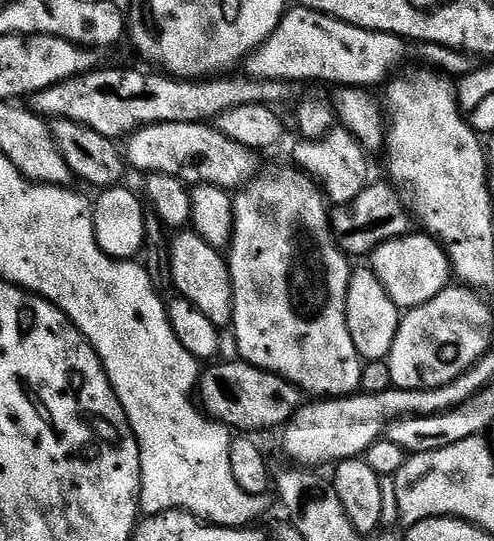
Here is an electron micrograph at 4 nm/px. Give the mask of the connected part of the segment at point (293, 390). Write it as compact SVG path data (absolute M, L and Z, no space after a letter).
M242 360L234 361L206 367L200 373L197 381L204 411L216 421L239 432L279 428L289 422L303 404L301 389L279 374L257 369Z

